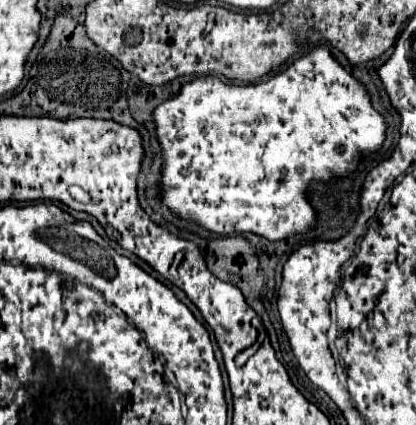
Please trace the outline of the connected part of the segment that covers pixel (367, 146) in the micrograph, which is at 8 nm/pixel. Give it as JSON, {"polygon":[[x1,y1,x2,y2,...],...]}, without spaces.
{"polygon":[[319,45,317,49,311,49,305,57,297,59,289,69,273,75,269,81,255,83,255,85,229,85,219,81,217,77,199,77,187,85,181,87,181,93,165,103,161,103,155,111,155,125,157,125,157,135,159,143,163,145,165,153,165,163,163,163,163,201,171,211,185,219,193,219,199,225,207,227,213,233,229,235,229,233,257,233,269,241,279,241,285,239,293,233,305,233,313,227,315,223,315,211,307,203,307,191,313,181,329,181,333,175,347,175,355,169,359,163,359,153,371,153,381,147,385,139,385,121,383,117,373,109,365,89,331,57,329,49,325,45]]}

